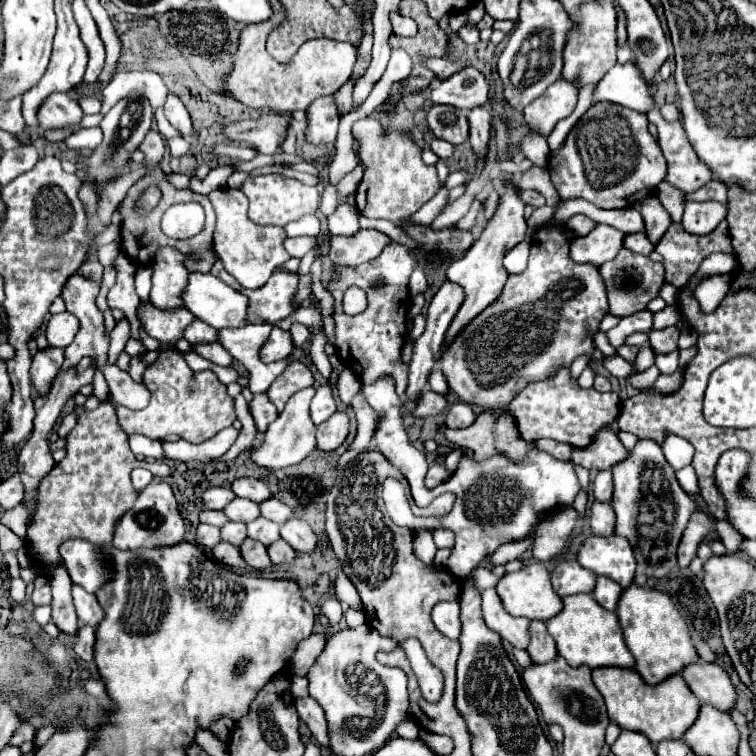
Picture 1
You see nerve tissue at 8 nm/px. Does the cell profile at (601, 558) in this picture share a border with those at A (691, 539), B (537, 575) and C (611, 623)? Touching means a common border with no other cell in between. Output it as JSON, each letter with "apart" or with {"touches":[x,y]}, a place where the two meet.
{"A":"apart","B":"apart","C":"apart"}

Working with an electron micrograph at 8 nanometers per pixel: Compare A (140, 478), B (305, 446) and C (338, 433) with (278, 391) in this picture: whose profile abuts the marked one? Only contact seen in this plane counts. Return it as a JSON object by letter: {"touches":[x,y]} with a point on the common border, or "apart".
{"A":"apart","B":{"touches":[293,394]},"C":"apart"}

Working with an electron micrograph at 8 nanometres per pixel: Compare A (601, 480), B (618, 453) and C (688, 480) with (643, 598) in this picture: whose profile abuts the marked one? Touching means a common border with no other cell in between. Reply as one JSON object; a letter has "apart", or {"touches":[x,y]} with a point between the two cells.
{"A":"apart","B":"apart","C":"apart"}

